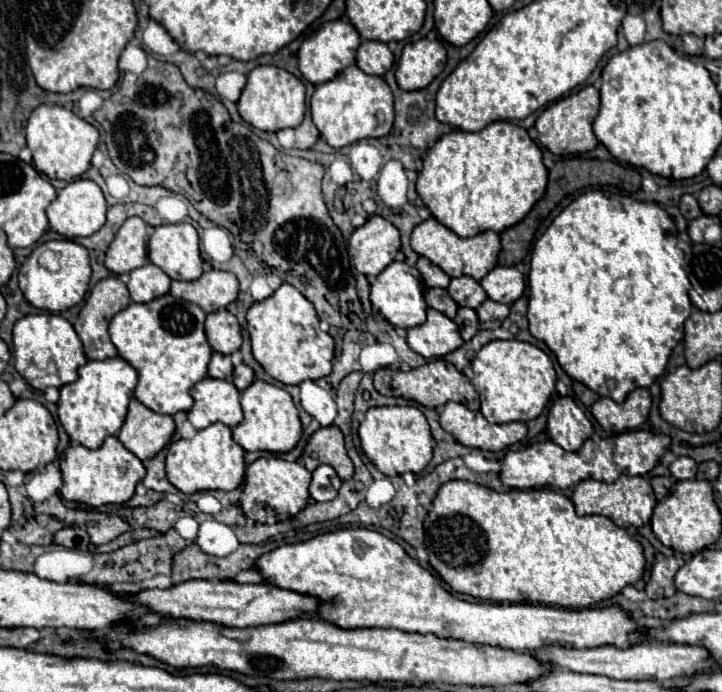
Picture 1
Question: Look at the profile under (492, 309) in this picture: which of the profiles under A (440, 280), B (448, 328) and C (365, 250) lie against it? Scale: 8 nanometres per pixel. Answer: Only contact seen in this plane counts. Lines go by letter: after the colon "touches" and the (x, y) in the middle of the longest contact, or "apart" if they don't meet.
A: apart
B: apart
C: apart

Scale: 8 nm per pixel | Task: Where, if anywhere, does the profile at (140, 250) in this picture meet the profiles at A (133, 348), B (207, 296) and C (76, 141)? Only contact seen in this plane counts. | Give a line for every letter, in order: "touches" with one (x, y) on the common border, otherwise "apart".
A: apart
B: apart
C: apart

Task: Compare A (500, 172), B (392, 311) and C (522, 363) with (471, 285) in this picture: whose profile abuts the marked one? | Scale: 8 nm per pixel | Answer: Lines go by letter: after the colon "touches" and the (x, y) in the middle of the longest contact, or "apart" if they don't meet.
A: apart
B: apart
C: apart

